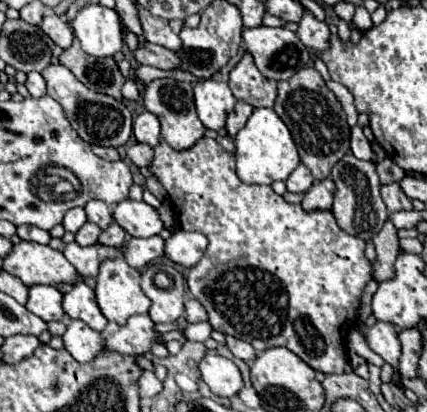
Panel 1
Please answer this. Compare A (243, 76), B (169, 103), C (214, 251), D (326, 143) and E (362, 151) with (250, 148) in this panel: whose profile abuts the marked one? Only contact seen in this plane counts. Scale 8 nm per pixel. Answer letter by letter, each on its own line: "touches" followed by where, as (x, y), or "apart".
A: touches (264, 106)
B: apart
C: touches (241, 179)
D: touches (289, 133)
E: apart

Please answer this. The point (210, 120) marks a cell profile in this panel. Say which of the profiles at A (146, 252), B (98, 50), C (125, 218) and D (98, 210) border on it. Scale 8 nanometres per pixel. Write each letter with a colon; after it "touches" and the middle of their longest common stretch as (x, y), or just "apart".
A: apart
B: apart
C: apart
D: apart

